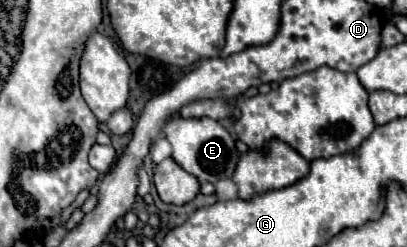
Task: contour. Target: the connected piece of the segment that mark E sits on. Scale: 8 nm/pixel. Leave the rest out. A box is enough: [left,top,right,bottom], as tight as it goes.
[164,118,238,182]

